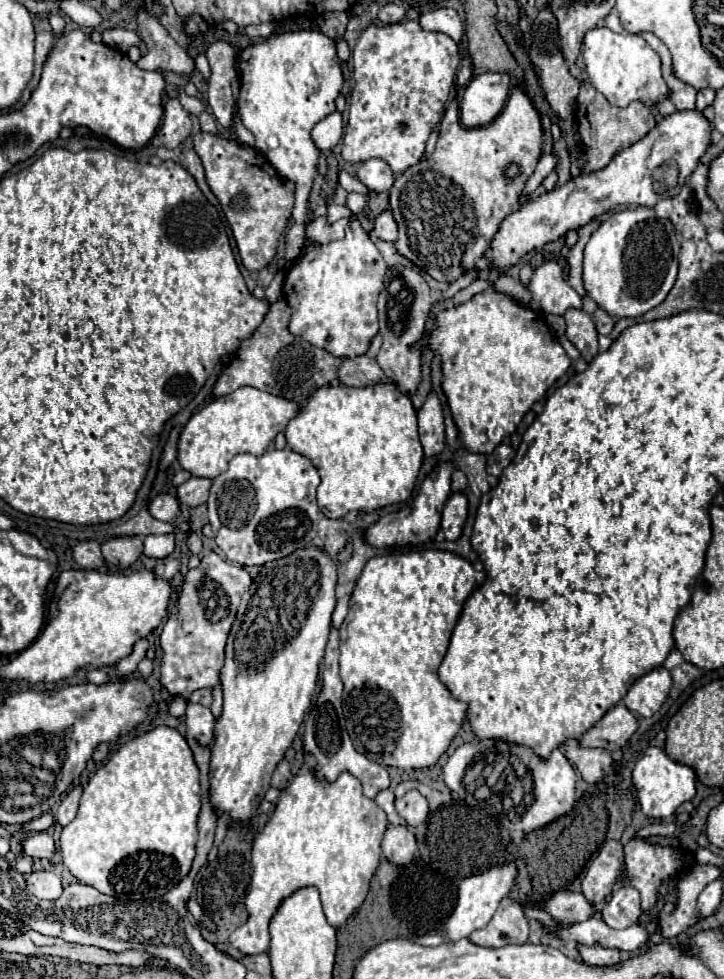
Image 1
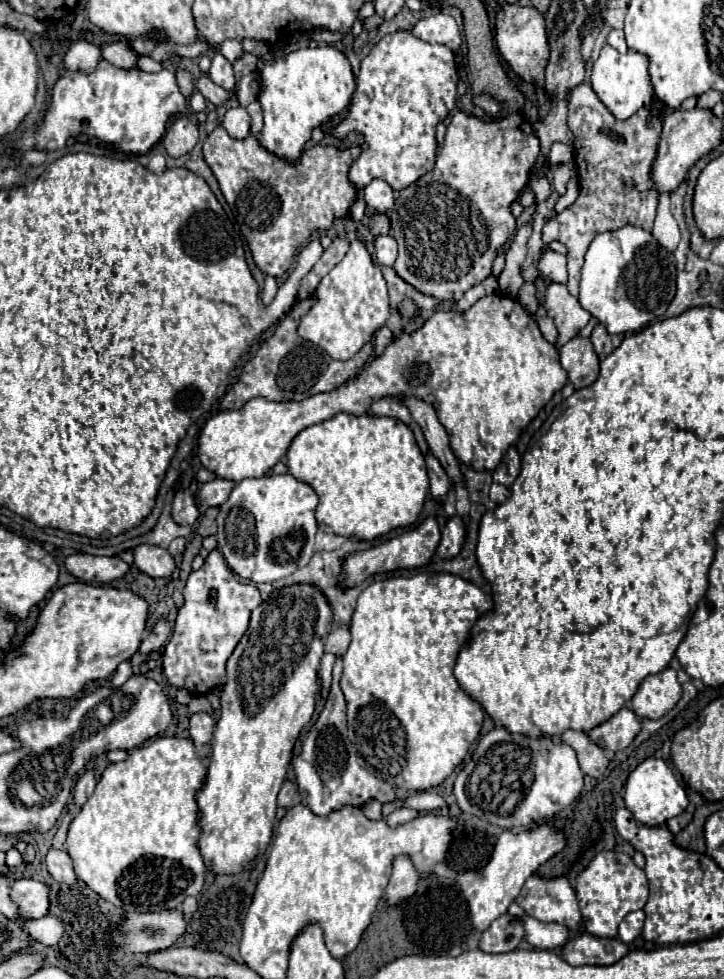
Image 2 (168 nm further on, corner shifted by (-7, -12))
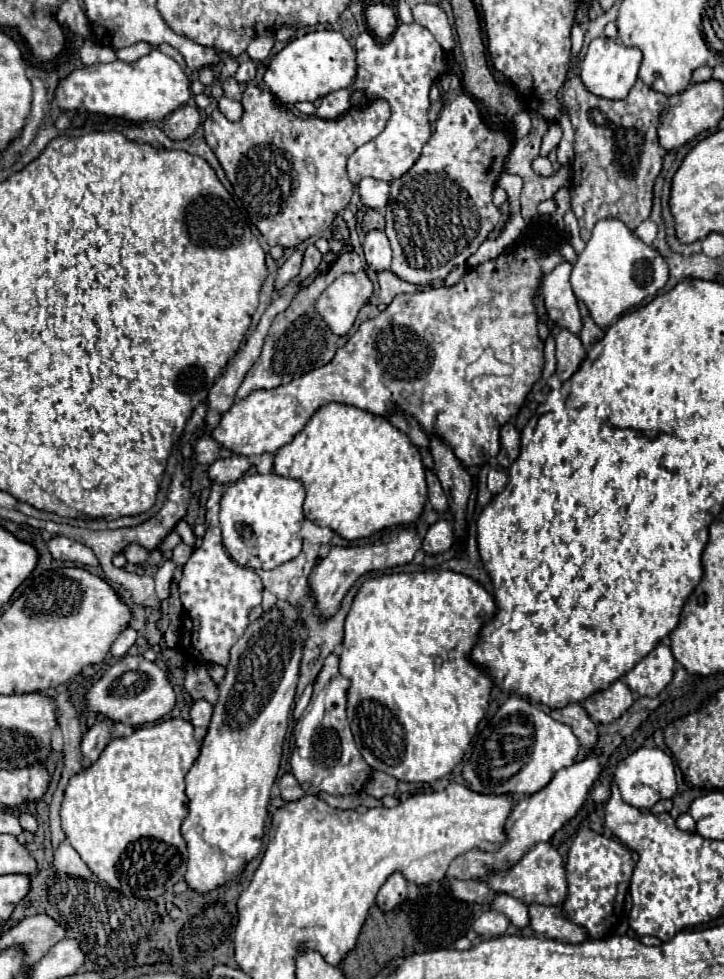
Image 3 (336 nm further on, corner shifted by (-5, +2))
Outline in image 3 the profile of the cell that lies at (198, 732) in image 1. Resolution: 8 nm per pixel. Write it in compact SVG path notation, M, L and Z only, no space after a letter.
M196 700L190 708L190 722L194 726L194 738L198 742L202 742L202 738L206 736L210 718L212 718L212 704L206 700Z

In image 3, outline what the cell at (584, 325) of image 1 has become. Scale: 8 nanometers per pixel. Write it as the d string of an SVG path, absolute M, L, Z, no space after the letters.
M564 328L556 336L556 360L558 360L556 376L562 382L566 382L586 360L586 348L582 340Z

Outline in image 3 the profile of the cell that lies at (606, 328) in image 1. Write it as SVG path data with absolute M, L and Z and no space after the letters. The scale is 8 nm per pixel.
M588 316L584 318L584 326L582 326L582 332L580 332L580 340L586 348L590 348L594 342L602 340L604 338L604 330L600 326L596 326L596 322Z

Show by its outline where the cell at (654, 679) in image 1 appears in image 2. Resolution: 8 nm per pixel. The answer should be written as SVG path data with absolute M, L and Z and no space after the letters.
M666 668L658 674L646 676L630 700L632 710L640 718L660 718L670 712L682 696L680 682L676 680L676 670Z

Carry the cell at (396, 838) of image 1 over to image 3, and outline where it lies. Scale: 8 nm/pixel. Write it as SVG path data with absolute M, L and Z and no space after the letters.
M394 872L394 874L388 876L388 880L384 882L384 886L380 888L380 892L376 896L376 904L384 912L388 912L394 906L398 906L400 902L404 902L406 894L408 894L408 880L404 878L402 872Z

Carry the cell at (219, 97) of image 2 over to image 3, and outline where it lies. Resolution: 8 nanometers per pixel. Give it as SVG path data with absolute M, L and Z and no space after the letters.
M226 78L222 82L222 90L224 90L224 96L228 96L228 98L234 98L234 100L240 100L242 98L240 84L236 82L236 78Z

